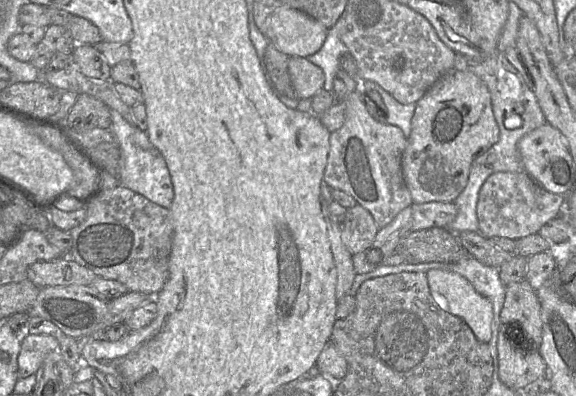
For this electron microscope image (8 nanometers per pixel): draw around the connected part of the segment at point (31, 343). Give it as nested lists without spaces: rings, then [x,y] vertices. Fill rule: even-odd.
[[[27,333],[21,337],[21,350],[18,355],[19,379],[36,374],[46,355],[58,352],[59,347],[57,336]]]

